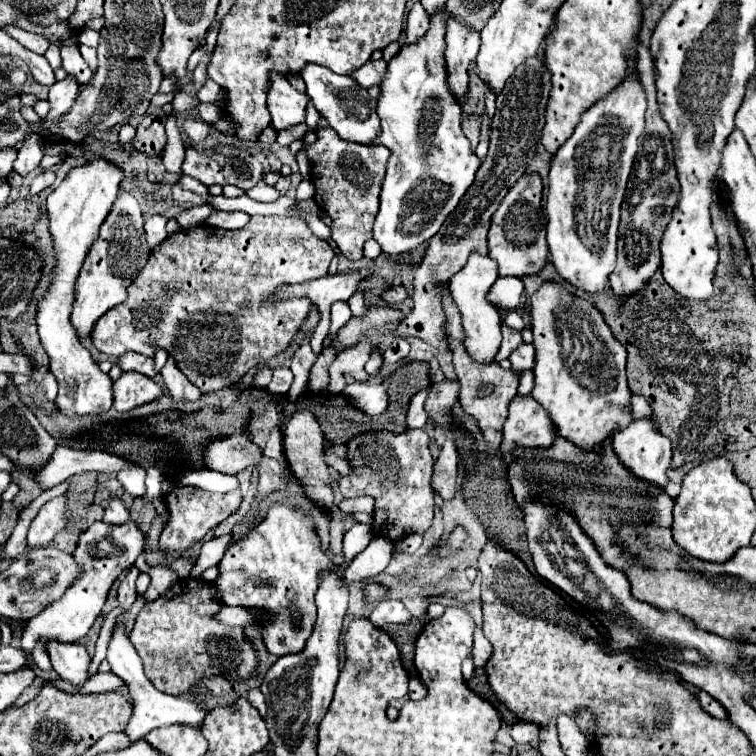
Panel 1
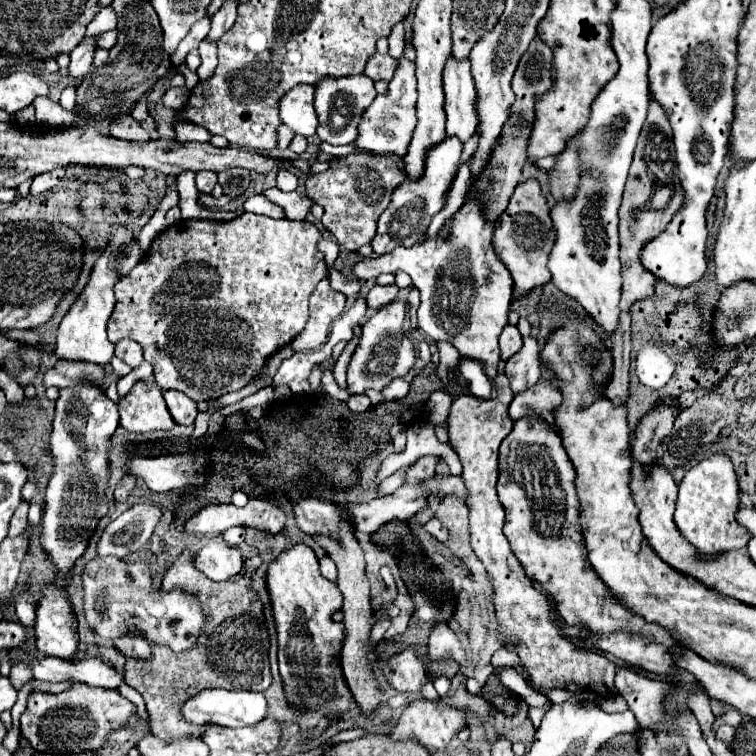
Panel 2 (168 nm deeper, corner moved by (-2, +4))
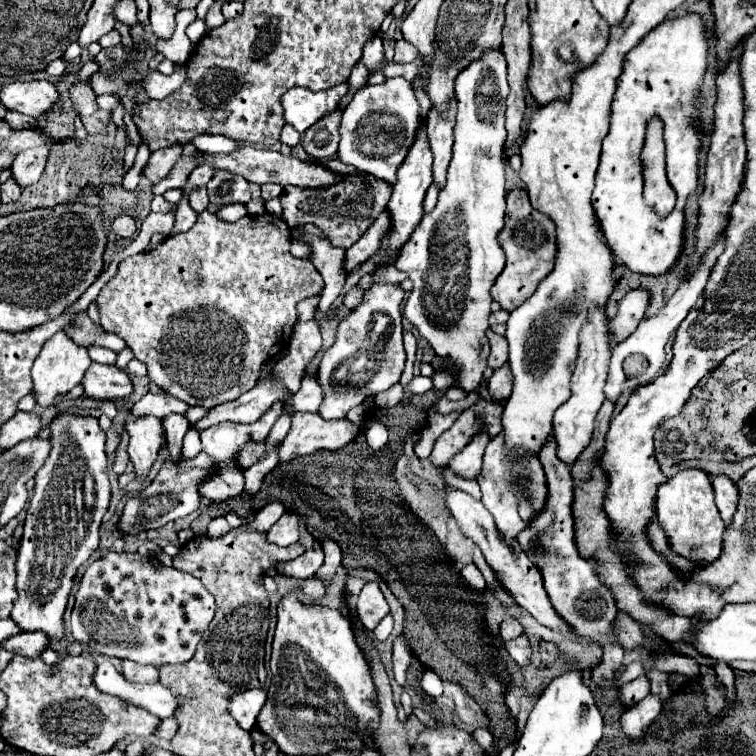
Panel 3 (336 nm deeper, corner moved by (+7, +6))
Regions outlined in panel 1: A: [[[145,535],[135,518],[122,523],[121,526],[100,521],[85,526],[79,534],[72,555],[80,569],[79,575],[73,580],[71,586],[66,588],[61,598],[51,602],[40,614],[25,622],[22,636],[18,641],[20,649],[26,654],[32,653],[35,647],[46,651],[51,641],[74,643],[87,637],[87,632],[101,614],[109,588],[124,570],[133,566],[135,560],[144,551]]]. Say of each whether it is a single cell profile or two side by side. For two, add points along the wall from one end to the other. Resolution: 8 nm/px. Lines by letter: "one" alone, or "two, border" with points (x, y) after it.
A: one

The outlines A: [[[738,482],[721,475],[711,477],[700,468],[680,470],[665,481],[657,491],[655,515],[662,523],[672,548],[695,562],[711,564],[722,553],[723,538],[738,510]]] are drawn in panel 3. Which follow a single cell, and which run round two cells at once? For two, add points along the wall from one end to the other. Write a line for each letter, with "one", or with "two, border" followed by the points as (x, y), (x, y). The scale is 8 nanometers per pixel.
A: two, border (712, 477), (714, 503), (719, 516), (726, 525)

